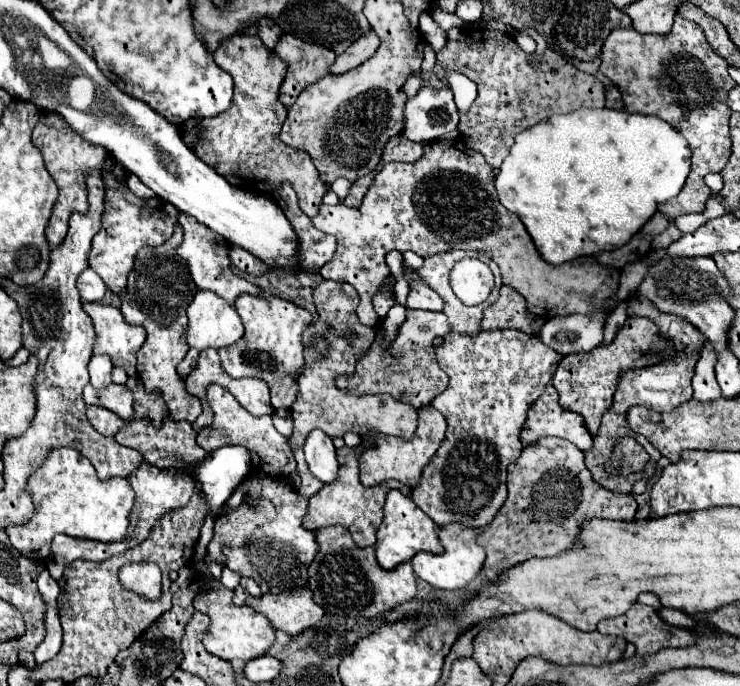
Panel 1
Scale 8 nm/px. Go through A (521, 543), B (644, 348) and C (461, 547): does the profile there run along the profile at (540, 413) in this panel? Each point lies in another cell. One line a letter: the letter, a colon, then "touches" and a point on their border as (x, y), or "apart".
A: touches (557, 437)
B: touches (571, 410)
C: apart

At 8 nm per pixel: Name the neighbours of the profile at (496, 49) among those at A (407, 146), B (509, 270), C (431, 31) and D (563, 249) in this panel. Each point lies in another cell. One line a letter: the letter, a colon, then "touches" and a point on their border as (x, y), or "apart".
A: apart
B: touches (477, 151)
C: touches (442, 47)
D: touches (543, 120)

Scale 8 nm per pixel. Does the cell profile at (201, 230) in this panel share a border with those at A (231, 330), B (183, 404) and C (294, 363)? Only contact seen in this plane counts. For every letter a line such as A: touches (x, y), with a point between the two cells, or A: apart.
A: touches (217, 294)
B: touches (183, 258)
C: touches (248, 294)

